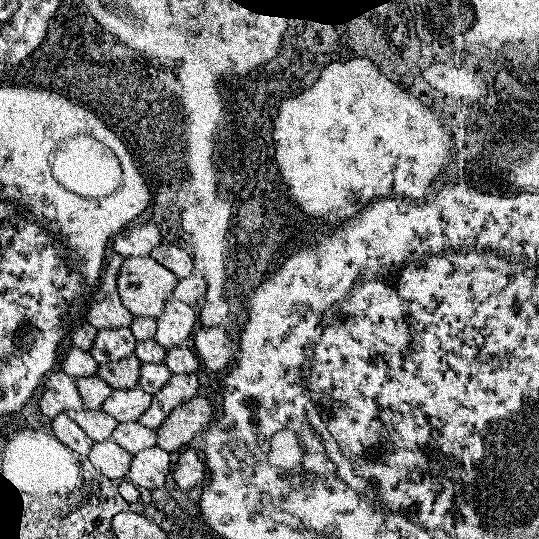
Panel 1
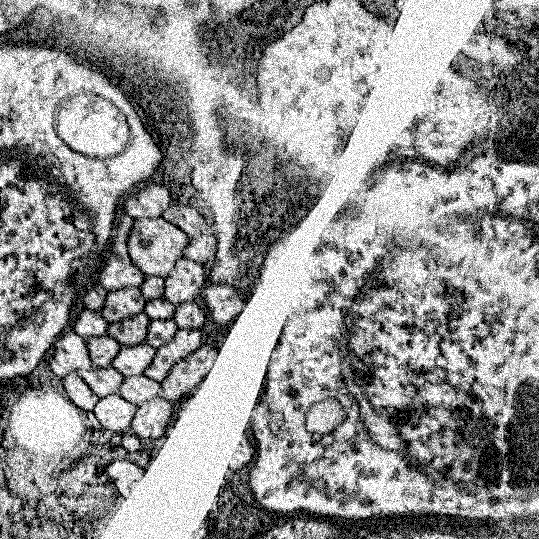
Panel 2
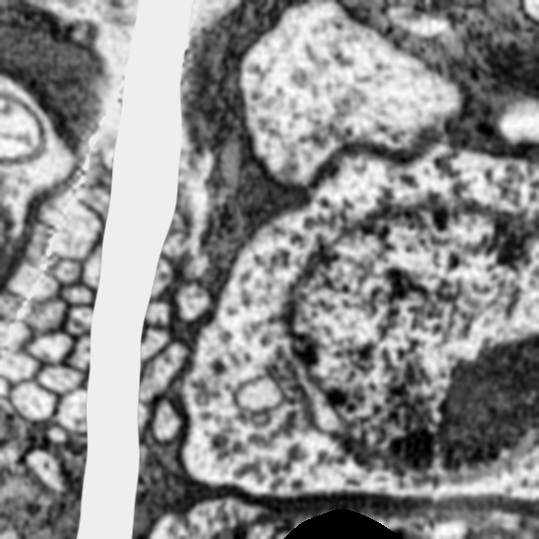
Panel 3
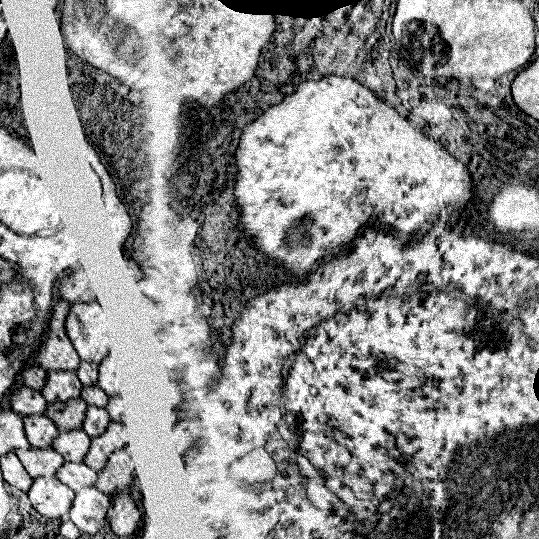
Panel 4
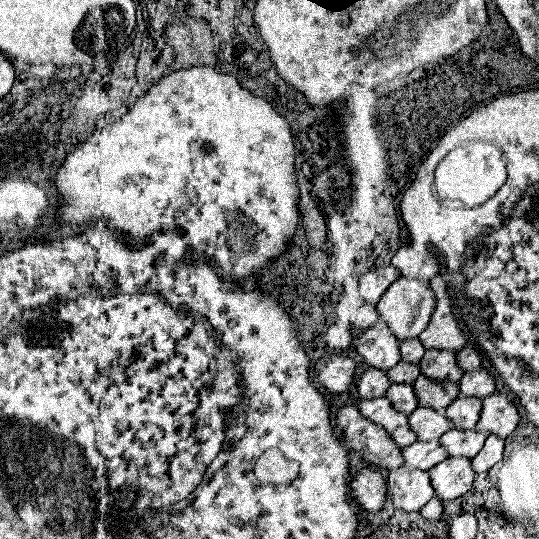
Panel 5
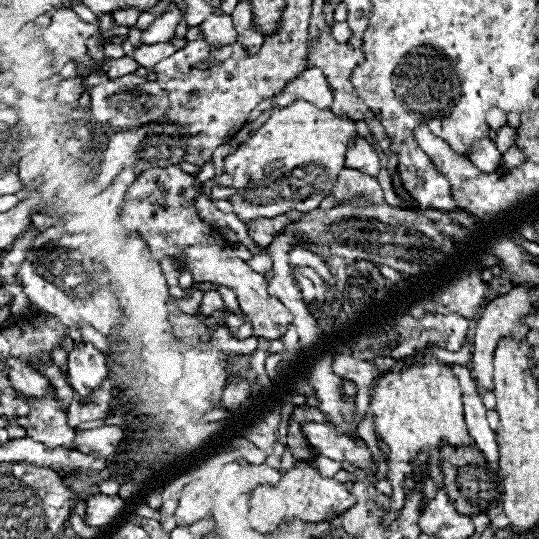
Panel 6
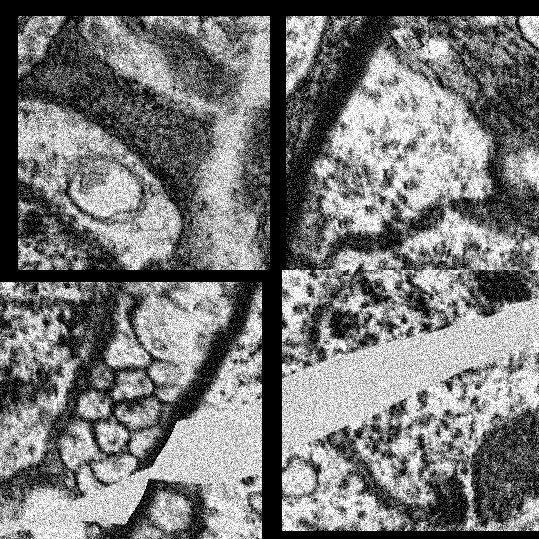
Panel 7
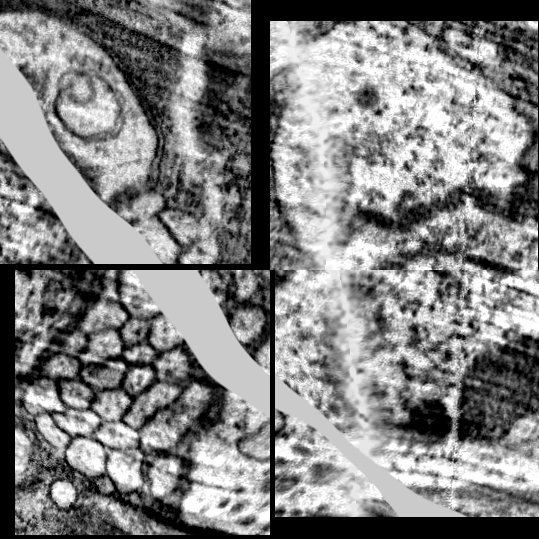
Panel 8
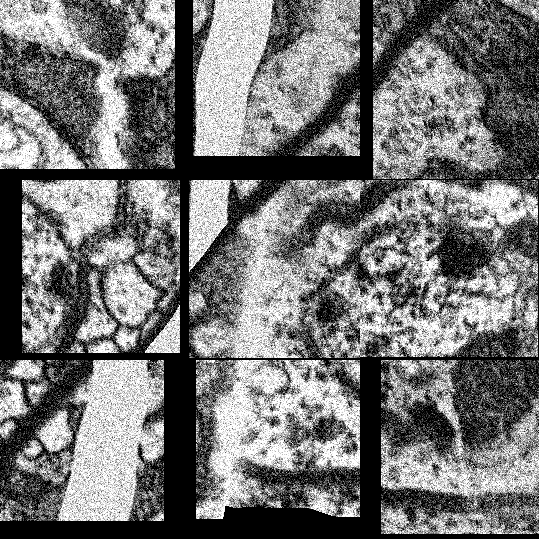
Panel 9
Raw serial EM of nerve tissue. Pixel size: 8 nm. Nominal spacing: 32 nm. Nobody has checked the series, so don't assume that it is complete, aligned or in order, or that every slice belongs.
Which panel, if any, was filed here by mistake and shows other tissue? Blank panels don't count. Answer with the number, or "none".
6

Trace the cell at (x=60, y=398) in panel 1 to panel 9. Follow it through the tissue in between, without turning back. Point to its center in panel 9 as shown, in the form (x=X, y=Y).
(x=6, y=401)

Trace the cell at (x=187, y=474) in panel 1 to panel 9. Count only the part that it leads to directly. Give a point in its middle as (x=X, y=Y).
(x=154, y=437)

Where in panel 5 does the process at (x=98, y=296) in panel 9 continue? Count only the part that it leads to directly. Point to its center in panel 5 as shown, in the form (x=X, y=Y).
(x=444, y=332)

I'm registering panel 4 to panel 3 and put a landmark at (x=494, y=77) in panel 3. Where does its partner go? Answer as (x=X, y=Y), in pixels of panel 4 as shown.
(x=488, y=163)

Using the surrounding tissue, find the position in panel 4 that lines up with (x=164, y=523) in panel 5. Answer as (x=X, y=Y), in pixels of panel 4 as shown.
(x=365, y=526)

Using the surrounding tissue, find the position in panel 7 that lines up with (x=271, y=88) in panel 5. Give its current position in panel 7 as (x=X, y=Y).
(x=318, y=83)

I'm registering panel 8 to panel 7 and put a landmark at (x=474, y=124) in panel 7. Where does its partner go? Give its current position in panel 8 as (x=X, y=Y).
(x=508, y=120)

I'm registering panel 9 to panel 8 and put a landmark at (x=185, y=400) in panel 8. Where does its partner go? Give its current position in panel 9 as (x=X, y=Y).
(x=155, y=365)

